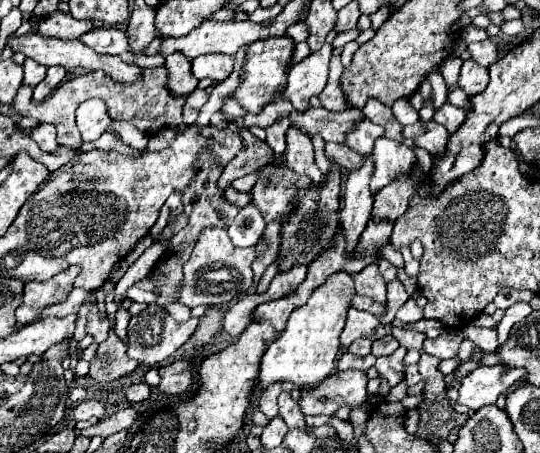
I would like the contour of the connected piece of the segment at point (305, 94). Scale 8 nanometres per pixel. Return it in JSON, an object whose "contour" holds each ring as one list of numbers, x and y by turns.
{"contour":[[324,44,318,52,306,56,300,64,288,70,288,82,284,86,282,98,290,100,298,112,308,108,312,96,318,96,328,82,328,62,332,46]]}

